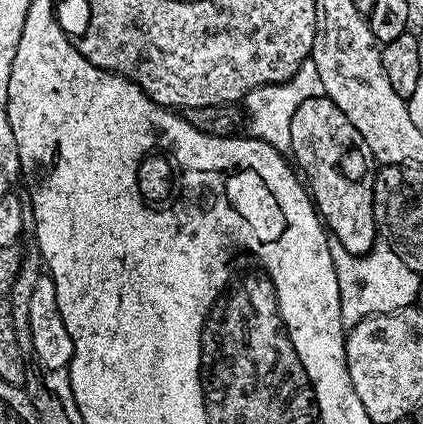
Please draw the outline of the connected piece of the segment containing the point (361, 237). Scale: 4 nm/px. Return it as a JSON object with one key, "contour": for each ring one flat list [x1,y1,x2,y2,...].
{"contour":[[328,96,303,100,291,119,289,152,298,171,305,177,311,198,315,201,315,210,328,233,338,244,345,246,349,254,365,255,377,243,373,202,376,169,371,168,373,157,357,126,341,114]]}

